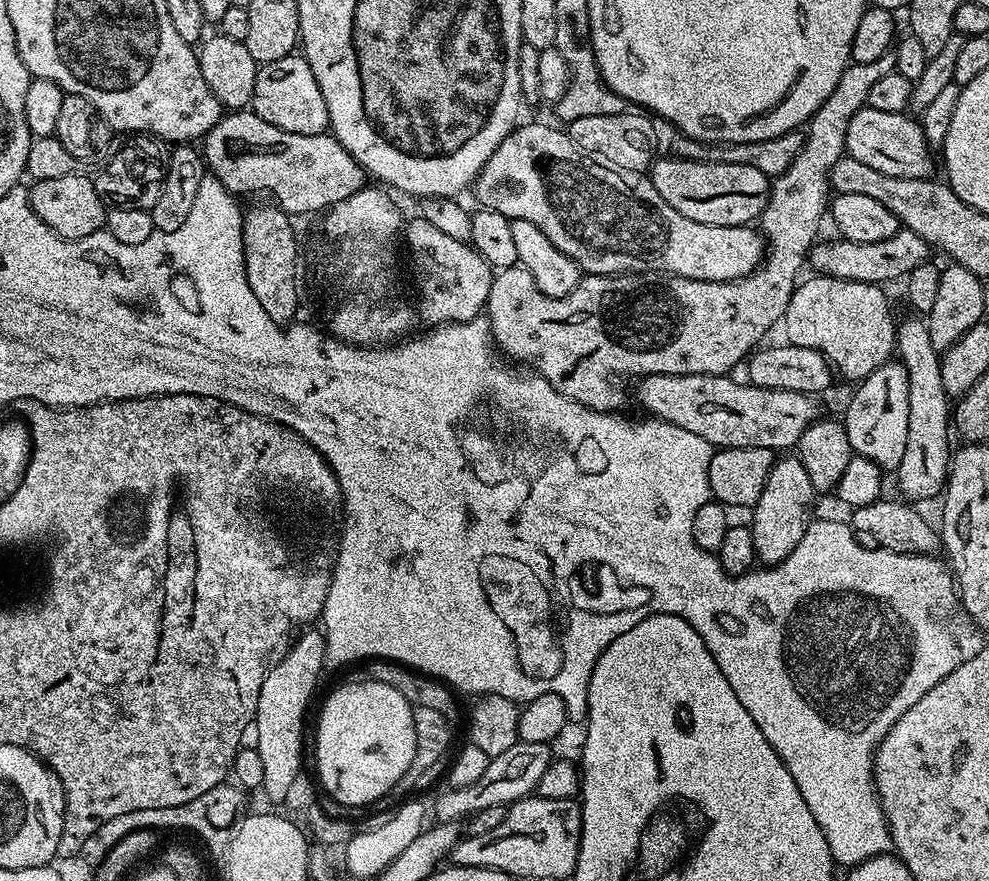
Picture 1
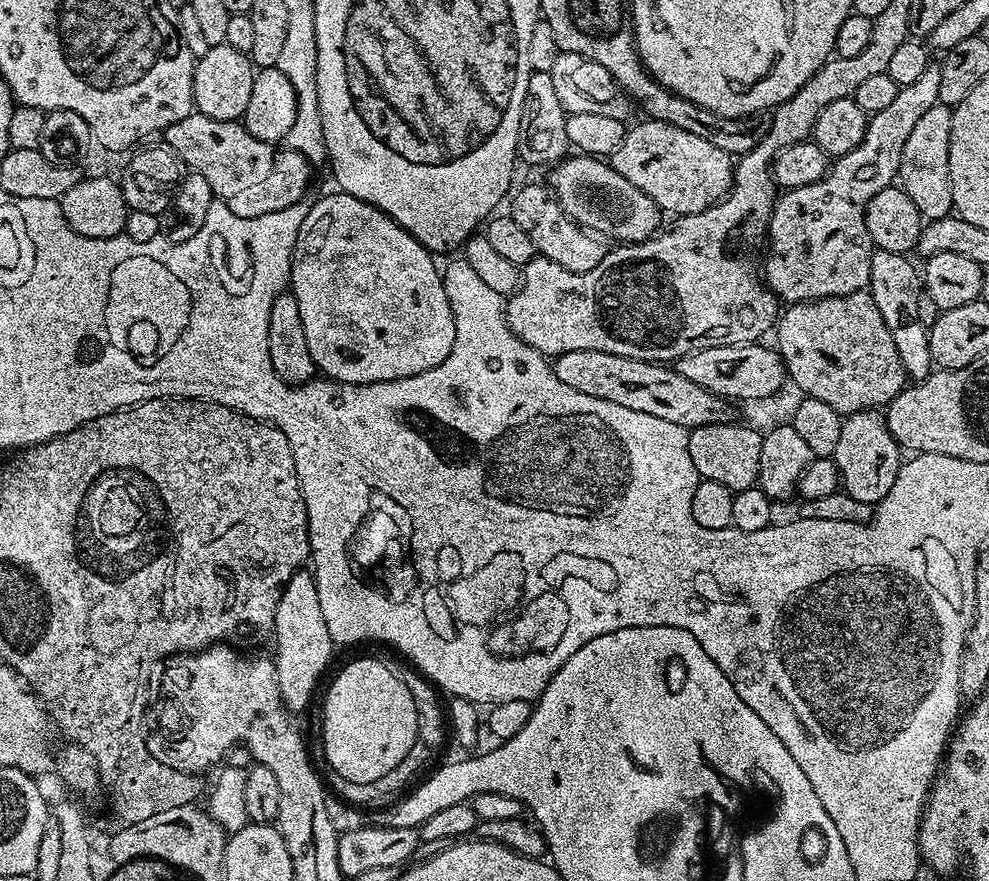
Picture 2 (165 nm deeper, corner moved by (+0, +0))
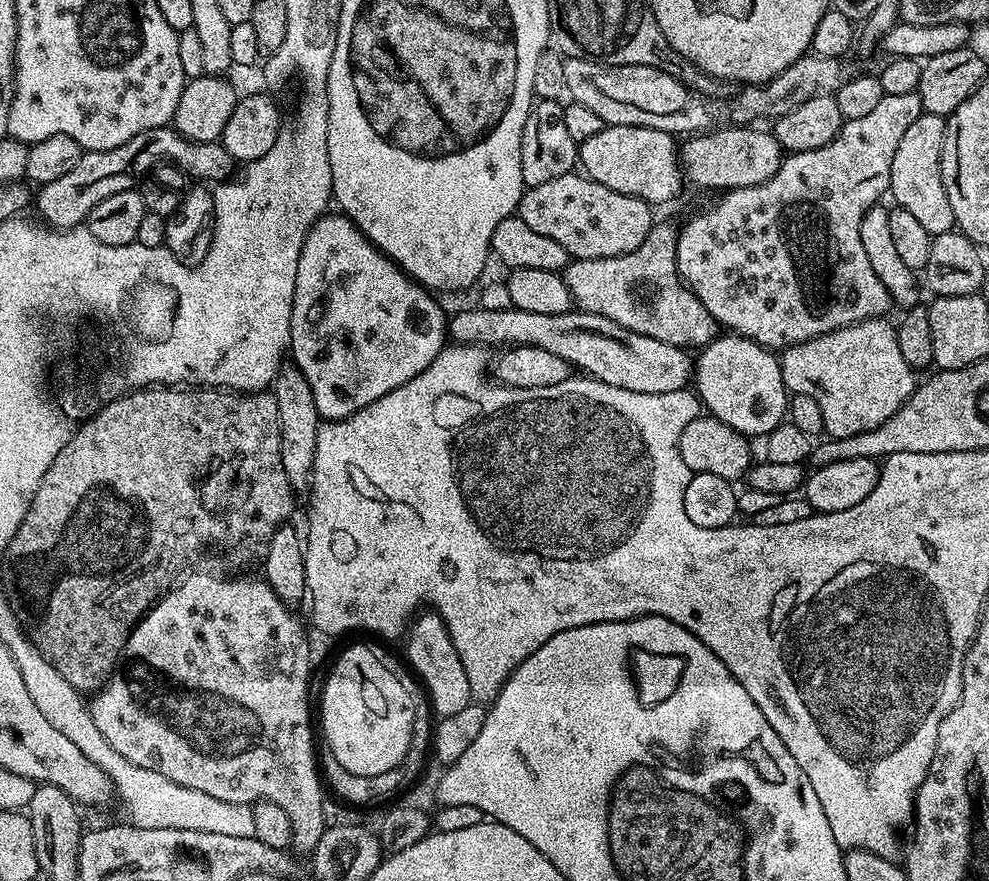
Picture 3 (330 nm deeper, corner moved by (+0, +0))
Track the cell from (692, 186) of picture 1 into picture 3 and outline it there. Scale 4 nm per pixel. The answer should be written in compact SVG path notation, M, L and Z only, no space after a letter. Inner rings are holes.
M610 124L598 130L594 138L579 141L578 164L583 175L594 182L610 186L610 190L618 190L618 194L630 194L644 200L649 206L670 203L682 185L677 137L671 132L646 126Z

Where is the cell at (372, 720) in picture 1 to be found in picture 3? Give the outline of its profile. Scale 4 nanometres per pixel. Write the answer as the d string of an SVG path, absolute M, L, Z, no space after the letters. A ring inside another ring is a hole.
M352 644L340 657L336 660L336 665L332 668L332 673L328 676L328 681L324 684L324 693L320 696L320 716L318 712L318 724L324 727L324 740L326 748L333 752L335 758L337 758L339 765L344 766L347 770L353 774L372 775L385 773L386 770L394 770L401 767L408 753L408 747L410 746L410 738L412 737L412 731L414 730L414 710L416 709L416 696L414 692L411 692L390 669L384 665L384 660L375 652L372 648L367 648L364 644Z

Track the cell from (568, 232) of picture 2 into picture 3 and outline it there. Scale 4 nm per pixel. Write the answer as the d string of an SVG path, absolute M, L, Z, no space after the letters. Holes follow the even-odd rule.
M575 171L562 174L562 178L553 178L550 182L542 182L542 186L525 187L524 197L520 200L518 215L526 226L531 226L545 238L554 238L558 246L568 251L569 257L577 260L601 260L614 258L622 254L630 254L642 246L646 234L650 234L654 223L653 209L644 200L634 198L630 194L618 194L618 190L610 190L610 186L602 186L589 176L577 174Z

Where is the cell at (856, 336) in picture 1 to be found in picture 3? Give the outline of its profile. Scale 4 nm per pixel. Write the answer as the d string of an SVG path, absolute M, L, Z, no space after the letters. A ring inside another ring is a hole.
M887 319L863 320L833 332L810 338L801 344L791 344L779 353L780 373L789 393L806 394L814 398L822 410L824 432L833 440L850 438L850 434L862 434L882 426L890 414L898 411L908 401L918 383L917 373L908 365L898 347L898 334Z

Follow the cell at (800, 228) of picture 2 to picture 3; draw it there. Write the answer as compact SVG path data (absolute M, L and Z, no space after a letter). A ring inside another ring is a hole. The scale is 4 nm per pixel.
M917 92L910 94L890 94L884 96L882 102L871 114L865 114L862 118L845 120L840 125L840 132L826 146L818 146L818 150L806 150L805 152L793 152L785 155L783 162L772 178L756 186L745 188L730 188L716 200L709 208L701 210L697 216L692 216L684 225L679 225L676 233L676 265L680 280L695 294L698 302L710 310L710 314L716 319L721 329L737 336L744 336L747 340L754 340L757 344L769 350L783 350L791 344L801 344L815 336L821 336L827 332L833 332L839 328L845 328L851 324L857 324L863 320L879 320L887 317L888 308L893 307L890 294L882 282L878 282L878 274L874 274L874 266L870 266L866 258L866 250L862 246L862 218L866 210L872 208L880 195L889 191L890 166L894 166L894 150L898 150L898 142L906 129L924 111L920 95Z

